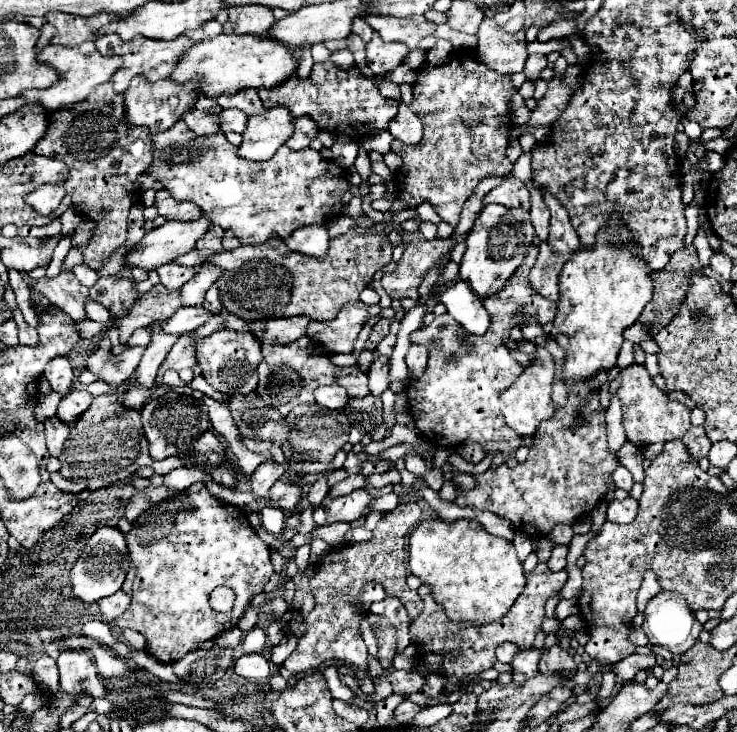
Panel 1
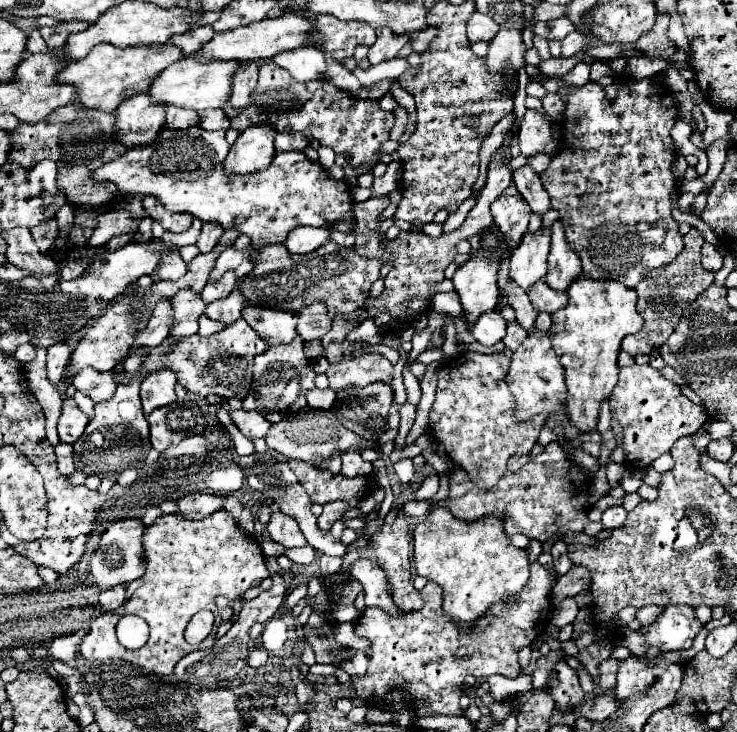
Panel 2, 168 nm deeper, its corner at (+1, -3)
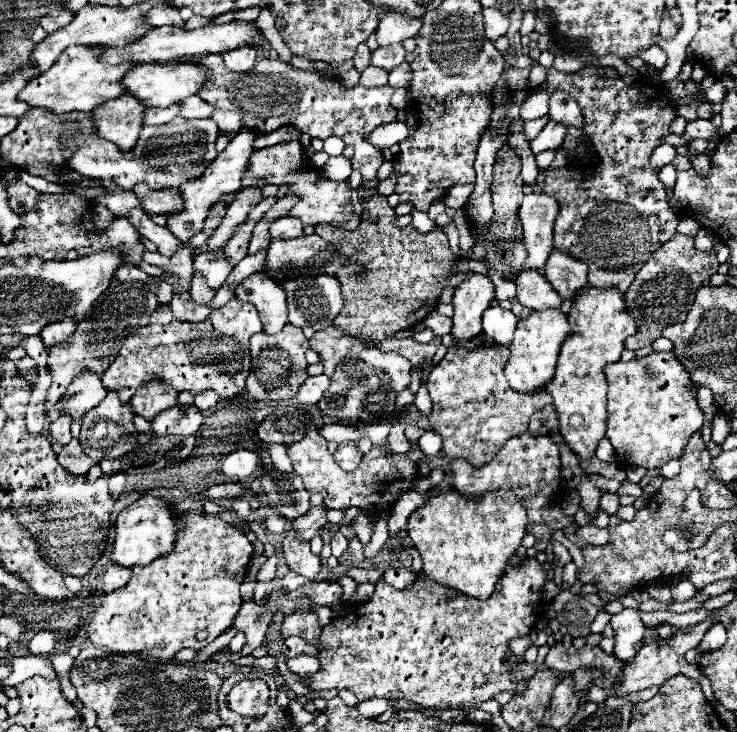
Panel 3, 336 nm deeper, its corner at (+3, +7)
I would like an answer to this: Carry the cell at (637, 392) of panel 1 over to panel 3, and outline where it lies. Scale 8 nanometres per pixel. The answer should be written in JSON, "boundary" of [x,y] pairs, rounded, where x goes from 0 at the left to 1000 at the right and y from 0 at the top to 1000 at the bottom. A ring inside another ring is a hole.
{"boundary":[[[882,482],[852,496],[828,496],[820,510],[825,518],[822,597],[833,608],[839,630],[844,635],[898,638],[906,627],[923,624],[936,594],[953,583],[955,567],[934,534],[936,512],[915,482]]]}

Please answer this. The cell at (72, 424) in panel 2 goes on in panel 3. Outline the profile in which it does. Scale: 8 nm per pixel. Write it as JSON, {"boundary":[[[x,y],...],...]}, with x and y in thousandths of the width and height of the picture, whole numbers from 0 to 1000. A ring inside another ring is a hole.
{"boundary":[[[81,567],[81,570],[68,581],[68,594],[71,594],[79,605],[90,608],[90,605],[98,600],[98,594],[95,594],[95,581],[98,581],[98,570],[95,570],[95,567]]]}

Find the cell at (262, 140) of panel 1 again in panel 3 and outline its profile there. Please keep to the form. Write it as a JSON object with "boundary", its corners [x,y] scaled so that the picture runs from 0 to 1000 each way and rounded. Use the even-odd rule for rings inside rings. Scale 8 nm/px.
{"boundary":[[[331,176],[326,182],[320,182],[315,187],[315,193],[309,195],[309,201],[296,209],[296,214],[288,220],[288,225],[263,247],[255,247],[252,253],[247,253],[244,264],[250,269],[250,286],[242,291],[242,294],[231,294],[228,296],[228,305],[225,310],[247,329],[247,332],[255,332],[255,327],[261,321],[266,321],[271,313],[274,313],[274,305],[280,299],[280,291],[285,286],[288,277],[293,277],[299,272],[301,264],[312,264],[312,261],[320,261],[326,258],[326,247],[331,242],[331,236],[336,234],[336,220],[339,214],[345,212],[345,193],[350,187],[350,179],[342,179],[342,176]]]}

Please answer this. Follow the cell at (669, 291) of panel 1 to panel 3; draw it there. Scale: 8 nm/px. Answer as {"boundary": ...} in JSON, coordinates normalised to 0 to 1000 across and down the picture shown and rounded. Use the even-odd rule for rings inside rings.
{"boundary":[[[917,318],[917,324],[904,329],[904,335],[898,335],[893,343],[882,348],[882,354],[863,373],[855,395],[847,403],[849,422],[866,441],[863,458],[852,460],[847,466],[847,474],[868,477],[868,474],[885,471],[896,460],[904,444],[925,441],[931,436],[931,428],[936,425],[936,417],[942,414],[942,400],[950,395],[950,389],[963,384],[963,378],[972,370],[974,370],[972,346],[958,348],[944,343],[939,321]]]}

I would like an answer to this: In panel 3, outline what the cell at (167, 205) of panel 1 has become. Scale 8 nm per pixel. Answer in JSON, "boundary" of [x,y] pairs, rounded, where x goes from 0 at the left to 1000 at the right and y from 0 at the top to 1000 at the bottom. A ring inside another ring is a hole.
{"boundary":[[[220,258],[220,261],[201,261],[190,272],[193,286],[201,294],[231,294],[247,288],[247,266],[239,258]]]}

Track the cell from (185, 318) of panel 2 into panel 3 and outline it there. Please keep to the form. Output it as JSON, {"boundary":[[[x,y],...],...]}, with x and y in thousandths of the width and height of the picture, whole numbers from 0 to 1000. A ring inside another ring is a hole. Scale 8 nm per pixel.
{"boundary":[[[296,340],[296,346],[271,346],[269,351],[263,351],[263,370],[271,373],[280,389],[290,398],[296,398],[304,389],[312,367],[315,362],[304,357],[301,340]]]}

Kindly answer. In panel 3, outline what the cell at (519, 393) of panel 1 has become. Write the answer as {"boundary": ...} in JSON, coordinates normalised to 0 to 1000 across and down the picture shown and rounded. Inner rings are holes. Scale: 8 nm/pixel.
{"boundary":[[[760,422],[725,425],[716,436],[703,439],[703,447],[692,471],[695,485],[684,504],[692,520],[692,529],[703,537],[727,537],[730,531],[735,531],[752,515],[757,477],[771,458],[773,458],[773,444],[768,439],[765,425]]]}

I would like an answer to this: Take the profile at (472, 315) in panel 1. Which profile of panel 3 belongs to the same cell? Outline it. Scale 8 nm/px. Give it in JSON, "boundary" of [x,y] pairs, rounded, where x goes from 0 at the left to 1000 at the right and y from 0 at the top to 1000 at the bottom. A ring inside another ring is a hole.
{"boundary":[[[662,419],[654,430],[654,455],[670,469],[692,469],[703,436],[681,419]]]}

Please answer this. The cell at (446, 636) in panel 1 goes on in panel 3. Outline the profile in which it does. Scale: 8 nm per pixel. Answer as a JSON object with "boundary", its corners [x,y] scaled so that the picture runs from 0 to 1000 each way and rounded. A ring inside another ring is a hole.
{"boundary":[[[711,764],[708,772],[692,775],[681,786],[681,799],[676,799],[659,821],[605,805],[575,783],[570,783],[562,799],[551,805],[535,805],[516,791],[507,813],[497,824],[480,827],[461,846],[456,843],[437,859],[437,887],[431,895],[434,917],[421,925],[421,939],[426,944],[472,941],[486,952],[486,958],[505,952],[535,958],[551,955],[586,969],[635,969],[681,944],[708,949],[716,930],[695,930],[695,914],[700,906],[689,900],[692,876],[716,867],[730,851],[738,796],[741,780],[727,764]],[[570,930],[575,930],[575,936],[592,936],[592,941],[570,941]]]}

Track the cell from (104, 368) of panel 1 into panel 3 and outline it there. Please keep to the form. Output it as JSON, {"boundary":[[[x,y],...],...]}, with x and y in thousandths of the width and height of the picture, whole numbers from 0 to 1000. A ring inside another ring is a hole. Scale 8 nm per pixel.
{"boundary":[[[111,507],[84,540],[84,564],[95,564],[98,572],[106,572],[122,559],[128,559],[144,542],[144,537],[147,531],[138,526],[136,512],[125,507]]]}

